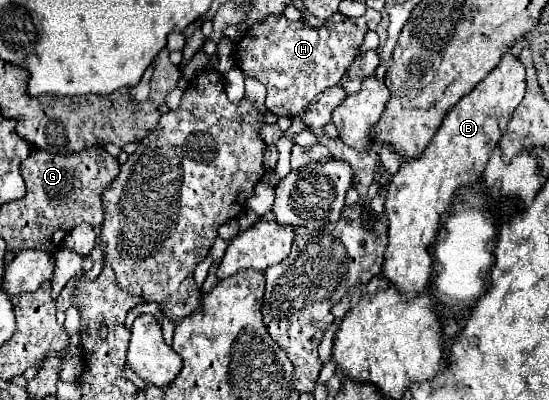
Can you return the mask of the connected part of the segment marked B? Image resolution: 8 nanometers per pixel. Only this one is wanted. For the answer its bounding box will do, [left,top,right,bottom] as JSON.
[382,48,526,298]

